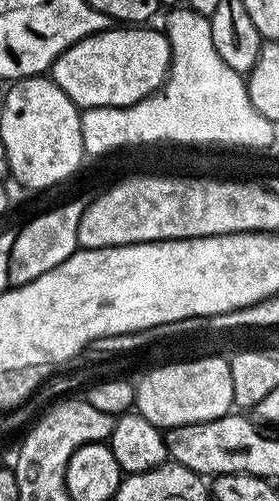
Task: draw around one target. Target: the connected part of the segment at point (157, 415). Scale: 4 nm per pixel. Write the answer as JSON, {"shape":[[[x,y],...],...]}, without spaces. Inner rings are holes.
{"shape":[[[224,355],[222,357],[205,356],[202,360],[185,360],[182,364],[165,364],[162,368],[151,369],[141,381],[139,379],[136,381],[135,408],[143,418],[147,418],[147,422],[151,422],[156,428],[162,430],[204,420],[217,420],[233,408],[231,370],[228,359]]]}

